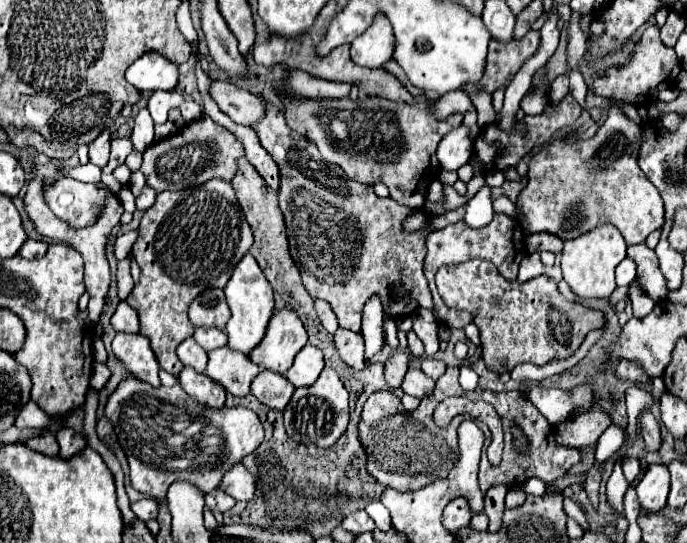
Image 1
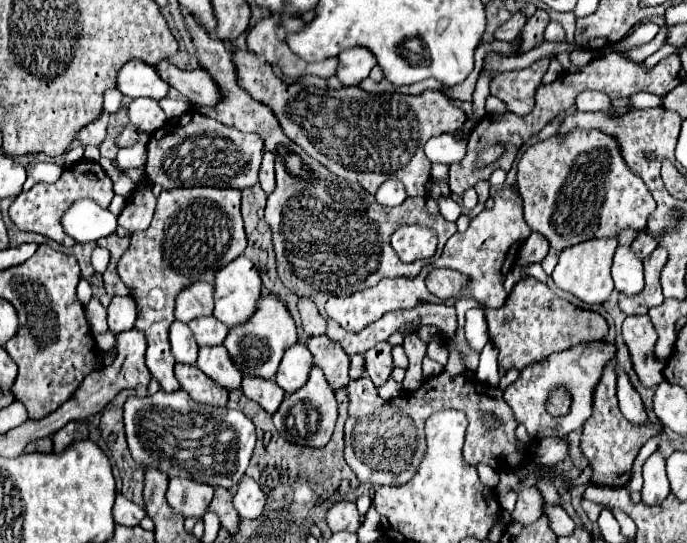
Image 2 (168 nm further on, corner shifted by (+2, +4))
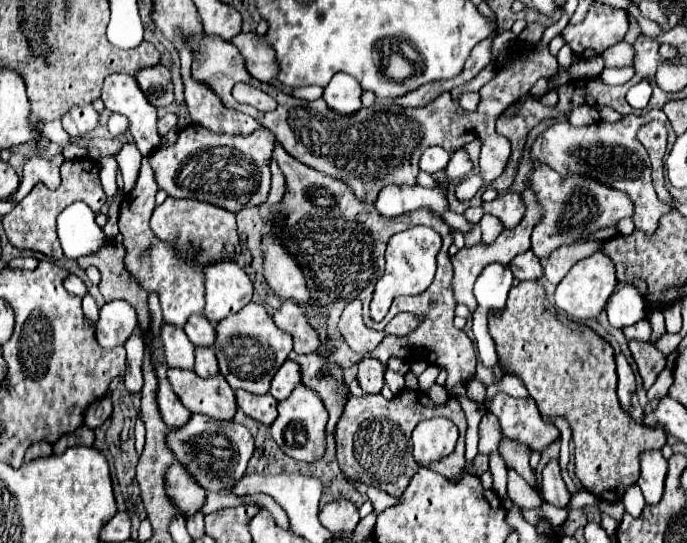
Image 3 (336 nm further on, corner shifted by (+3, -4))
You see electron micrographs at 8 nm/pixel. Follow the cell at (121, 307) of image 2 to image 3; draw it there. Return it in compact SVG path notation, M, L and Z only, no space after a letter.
M110 301L100 309L100 319L96 321L98 343L106 349L122 345L136 329L138 319L130 303Z

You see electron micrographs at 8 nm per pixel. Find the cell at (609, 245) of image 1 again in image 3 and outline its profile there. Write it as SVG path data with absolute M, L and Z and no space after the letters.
M594 253L582 261L578 261L568 275L558 283L556 293L554 293L554 301L556 305L568 313L574 319L594 319L600 315L600 311L604 309L608 297L612 295L616 287L616 269L614 263L610 261L610 257L606 257L604 253Z

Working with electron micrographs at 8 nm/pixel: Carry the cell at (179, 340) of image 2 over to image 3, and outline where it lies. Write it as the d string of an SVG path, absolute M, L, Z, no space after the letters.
M164 325L160 331L160 341L164 361L168 367L182 367L182 369L194 367L194 345L190 345L190 339L186 337L182 327Z

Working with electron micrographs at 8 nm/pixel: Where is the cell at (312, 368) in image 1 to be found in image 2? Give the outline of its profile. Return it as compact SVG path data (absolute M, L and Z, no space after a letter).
M293 345L283 355L283 361L279 365L279 373L275 375L275 381L279 387L283 387L287 393L293 393L295 389L303 387L307 383L309 371L313 367L313 355L305 345Z

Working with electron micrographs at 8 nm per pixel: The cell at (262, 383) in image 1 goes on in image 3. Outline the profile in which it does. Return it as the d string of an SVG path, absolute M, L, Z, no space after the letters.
M238 389L236 399L238 399L238 407L248 417L252 417L254 421L258 421L266 427L274 423L276 405L278 405L278 401L274 401L274 397L270 397L270 395L252 395L252 393L246 393L246 391Z

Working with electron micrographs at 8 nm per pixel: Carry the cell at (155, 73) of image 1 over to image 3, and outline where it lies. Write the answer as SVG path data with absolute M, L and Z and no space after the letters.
M108 75L102 85L102 95L106 109L120 113L128 119L128 133L132 135L138 151L142 155L154 153L160 145L160 135L156 131L156 109L142 97L138 83L130 75Z

